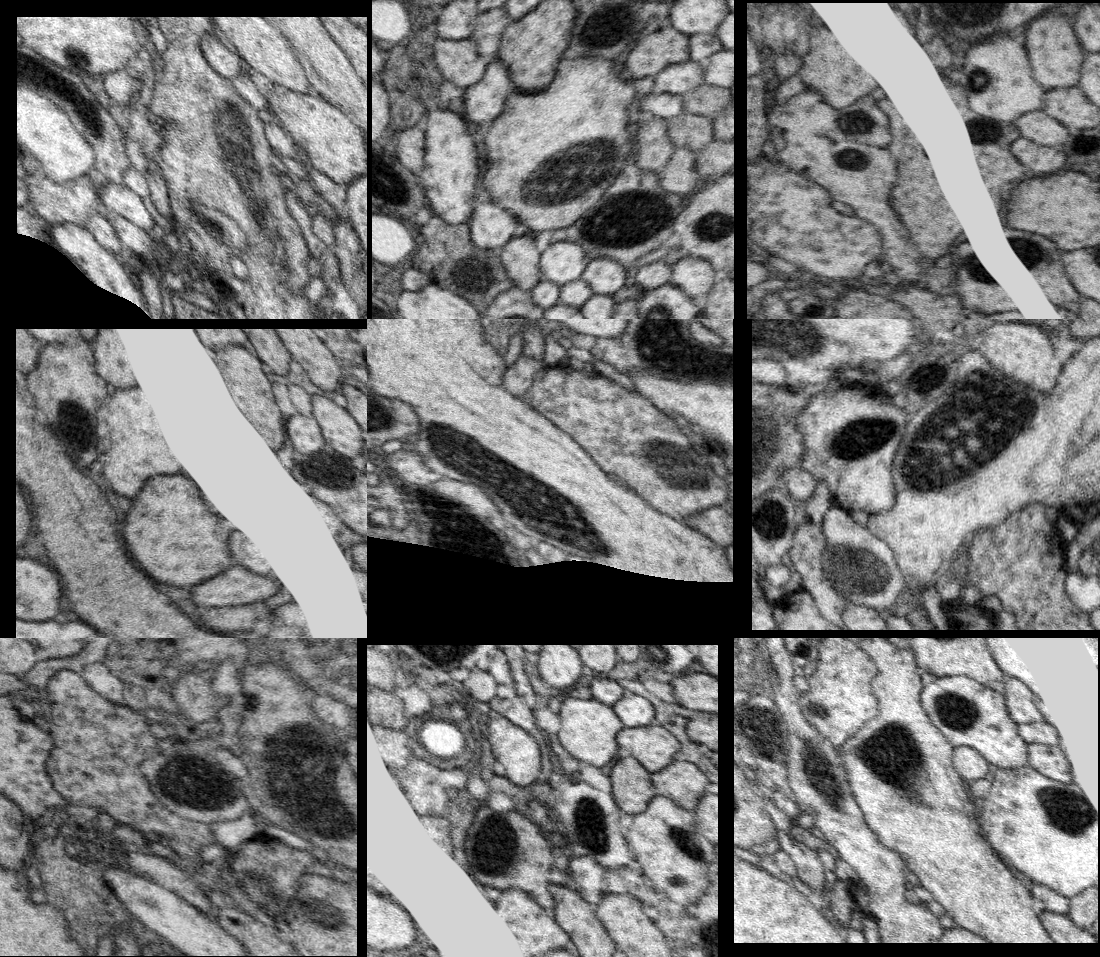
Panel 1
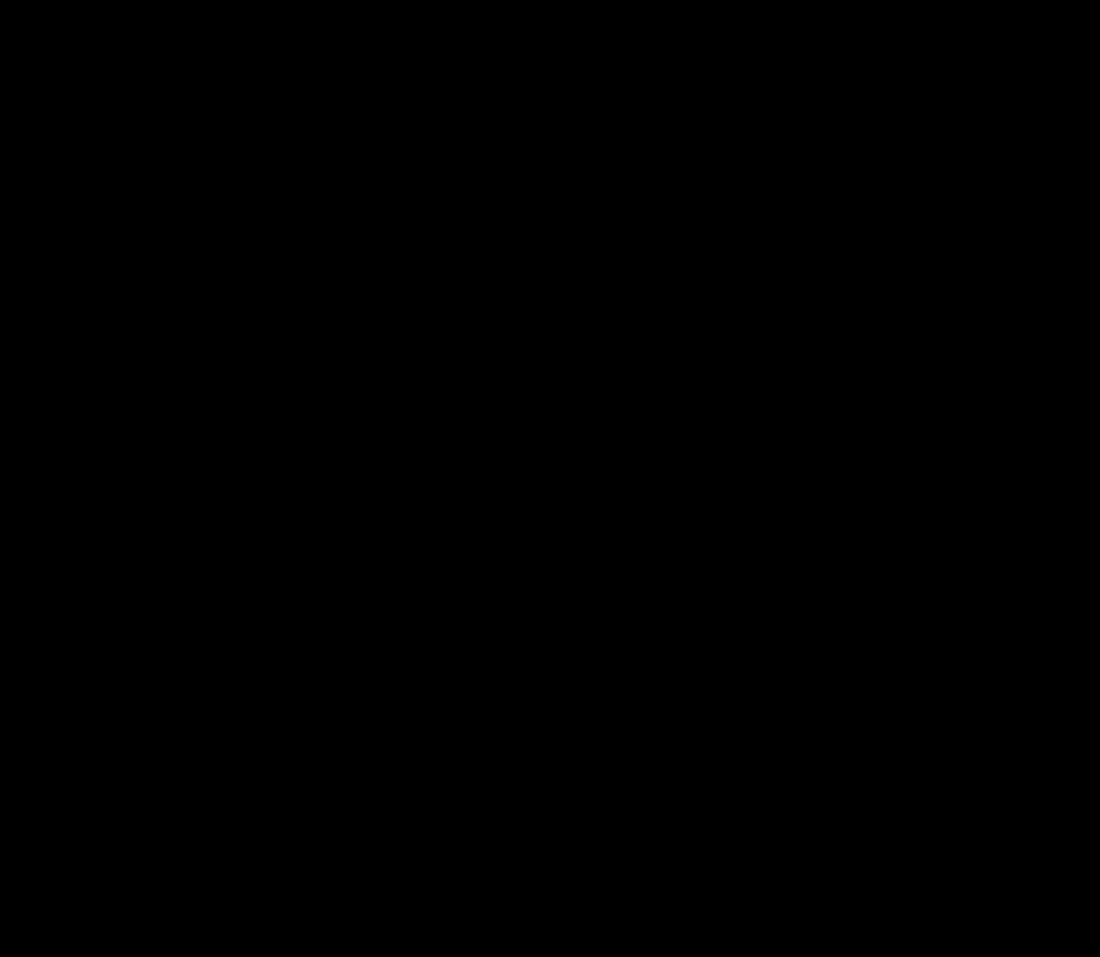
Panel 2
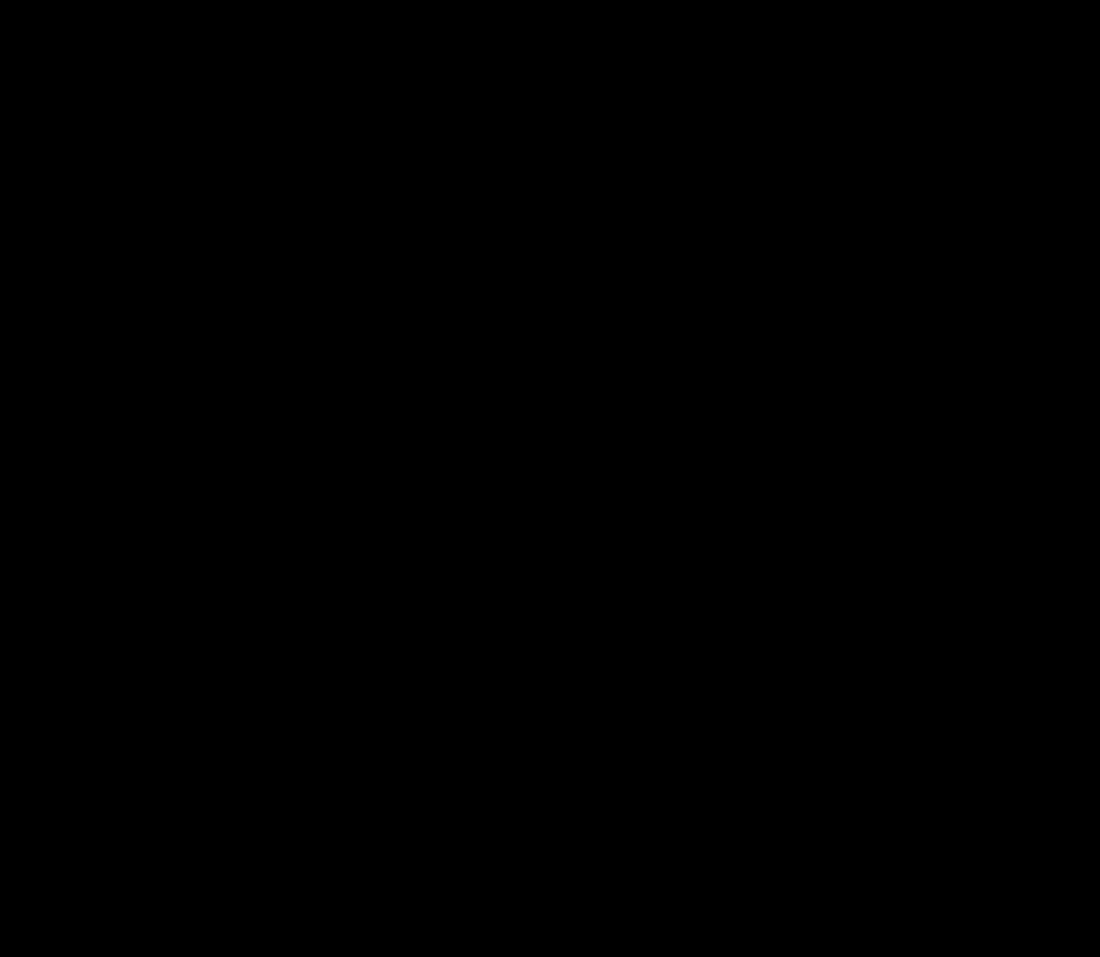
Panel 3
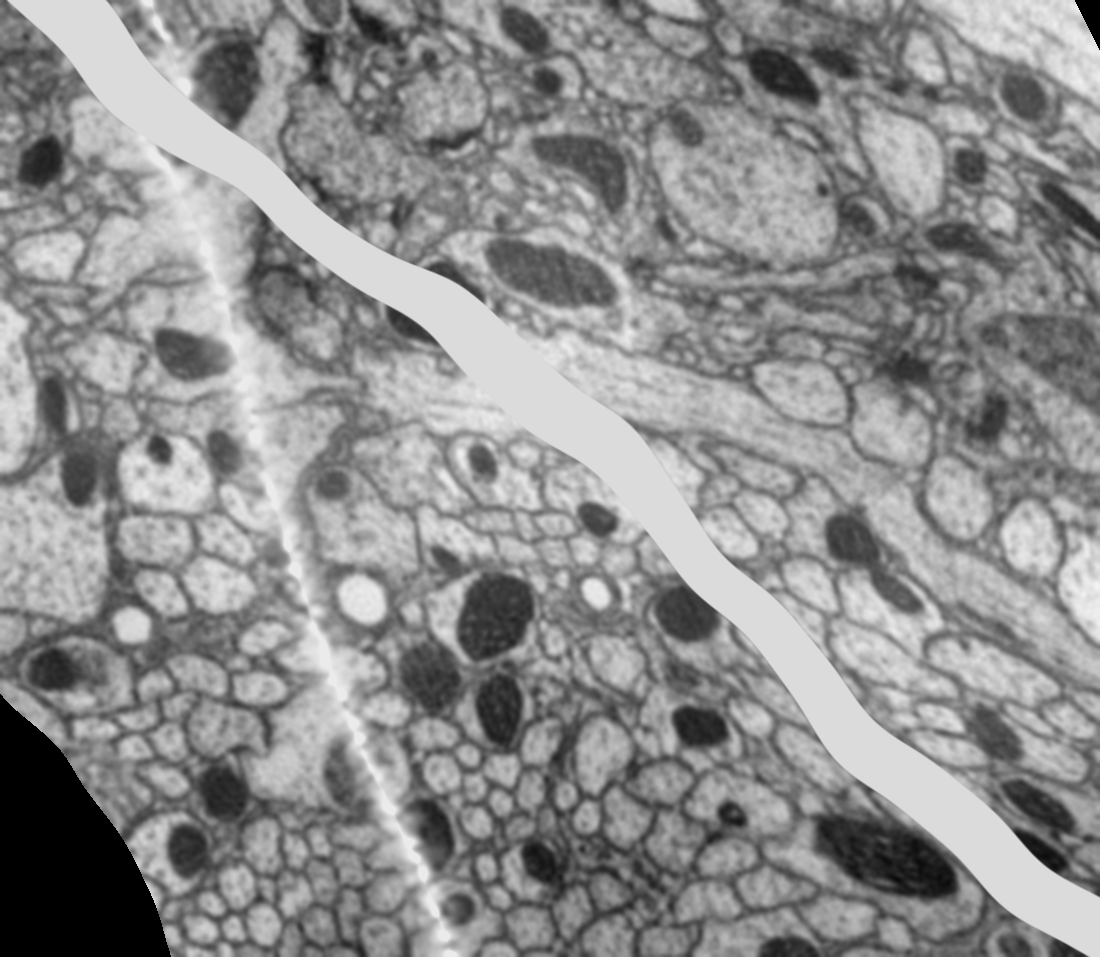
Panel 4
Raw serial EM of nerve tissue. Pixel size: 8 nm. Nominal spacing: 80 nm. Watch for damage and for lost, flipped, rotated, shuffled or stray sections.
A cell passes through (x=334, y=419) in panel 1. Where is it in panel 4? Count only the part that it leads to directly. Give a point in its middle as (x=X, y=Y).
(x=953, y=752)

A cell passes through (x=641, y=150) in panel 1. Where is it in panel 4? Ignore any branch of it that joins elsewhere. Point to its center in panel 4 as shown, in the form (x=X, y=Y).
(x=362, y=836)

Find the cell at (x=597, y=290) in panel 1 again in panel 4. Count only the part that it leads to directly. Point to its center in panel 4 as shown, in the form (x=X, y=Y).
(x=477, y=821)

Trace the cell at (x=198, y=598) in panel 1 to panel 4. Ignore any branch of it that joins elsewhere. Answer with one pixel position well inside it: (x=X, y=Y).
(x=1069, y=720)

